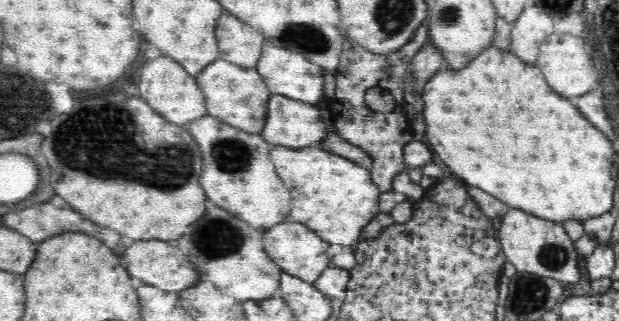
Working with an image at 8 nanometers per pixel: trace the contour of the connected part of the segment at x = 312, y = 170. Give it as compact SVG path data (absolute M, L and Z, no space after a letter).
M311 145L301 149L274 146L270 149L270 158L280 180L291 192L291 213L288 220L306 225L327 244L353 247L362 239L362 229L381 212L378 206L380 191L371 179L370 170L346 157L324 150L321 146Z

